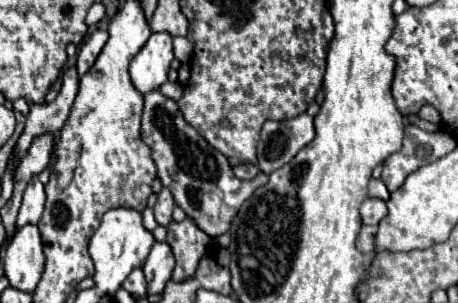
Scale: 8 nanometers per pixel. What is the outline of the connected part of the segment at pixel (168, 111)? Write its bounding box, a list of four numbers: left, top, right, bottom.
[141,89,247,237]

